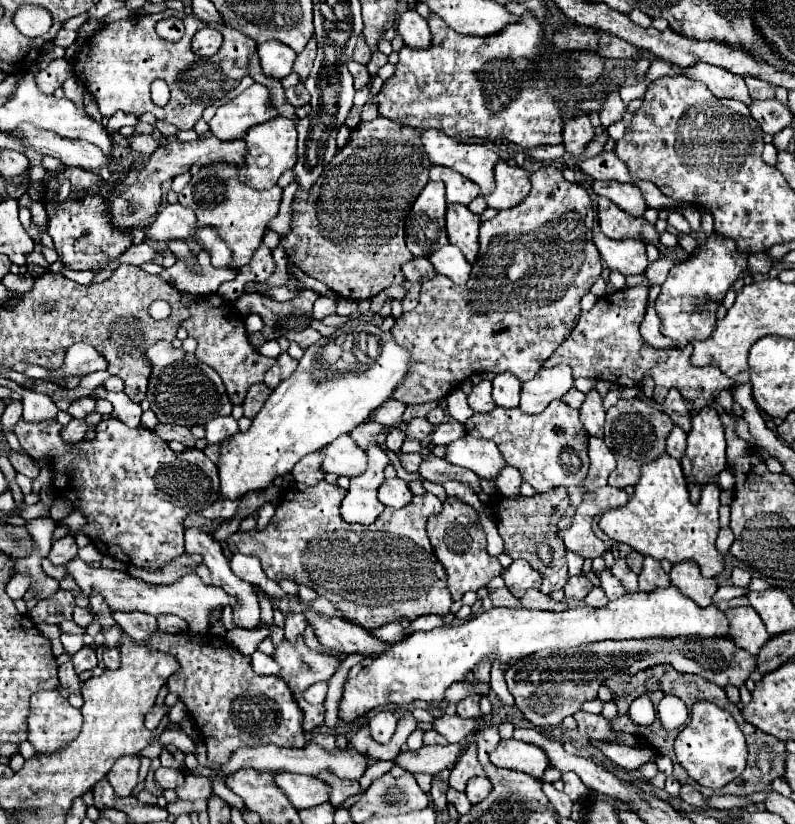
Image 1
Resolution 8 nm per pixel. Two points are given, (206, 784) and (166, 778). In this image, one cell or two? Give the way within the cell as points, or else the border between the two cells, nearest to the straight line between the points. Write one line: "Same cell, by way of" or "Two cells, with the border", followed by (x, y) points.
Two cells, with the border (176, 790), (178, 787), (181, 787), (185, 783), (186, 772)

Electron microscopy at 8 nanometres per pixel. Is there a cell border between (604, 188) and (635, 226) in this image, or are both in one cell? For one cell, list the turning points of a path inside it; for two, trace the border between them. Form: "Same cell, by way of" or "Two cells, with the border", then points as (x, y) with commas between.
Two cells, with the border (599, 196), (607, 197), (630, 215), (644, 216)

